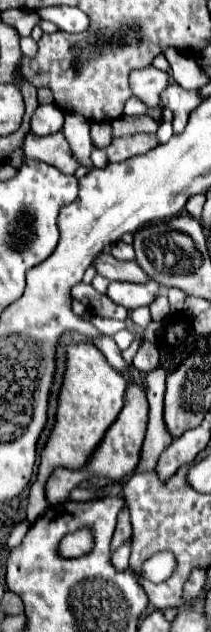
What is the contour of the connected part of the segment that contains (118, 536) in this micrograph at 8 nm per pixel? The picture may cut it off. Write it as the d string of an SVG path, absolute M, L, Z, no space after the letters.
M124 505L124 509L118 515L118 525L116 525L116 533L112 539L112 551L118 549L124 541L128 541L132 537L132 525L130 525L130 511L128 505Z

